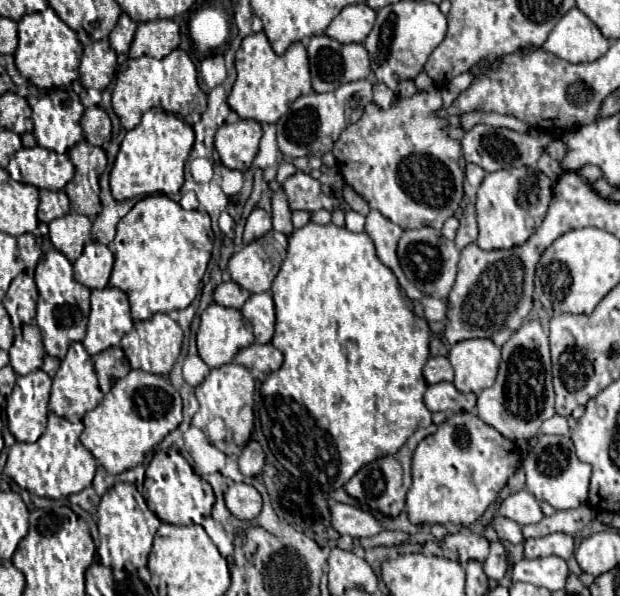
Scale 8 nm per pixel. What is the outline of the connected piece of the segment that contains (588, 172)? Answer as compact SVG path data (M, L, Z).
M585 164L583 168L577 168L575 170L579 176L583 176L587 182L595 182L597 178L601 178L601 170L597 166L591 166L591 164Z

